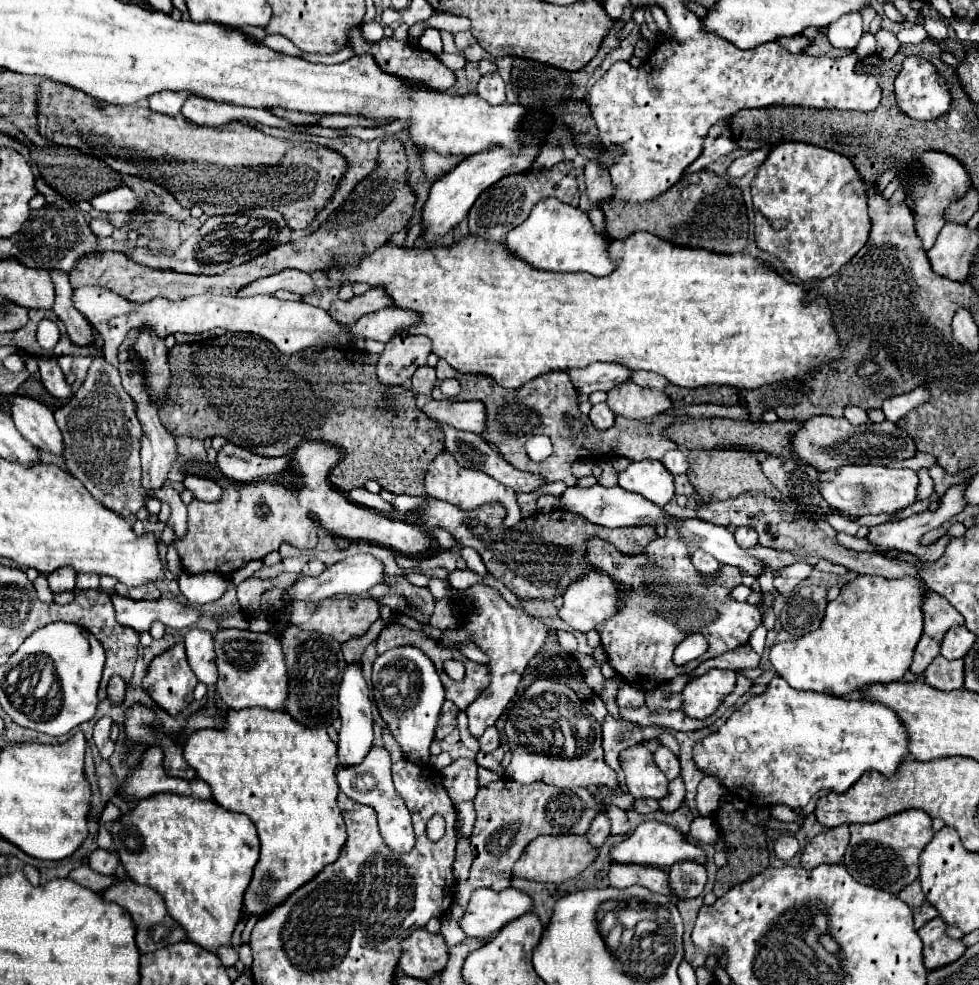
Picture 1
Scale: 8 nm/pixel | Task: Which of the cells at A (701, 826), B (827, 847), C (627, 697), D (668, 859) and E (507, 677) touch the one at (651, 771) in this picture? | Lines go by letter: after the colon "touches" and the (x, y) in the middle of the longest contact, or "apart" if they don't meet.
A: apart
B: apart
C: apart
D: apart
E: apart

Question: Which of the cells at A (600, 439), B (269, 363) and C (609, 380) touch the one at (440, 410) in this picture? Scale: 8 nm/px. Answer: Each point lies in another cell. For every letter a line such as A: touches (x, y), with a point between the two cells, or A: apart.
A: touches (481, 404)
B: touches (425, 415)
C: apart

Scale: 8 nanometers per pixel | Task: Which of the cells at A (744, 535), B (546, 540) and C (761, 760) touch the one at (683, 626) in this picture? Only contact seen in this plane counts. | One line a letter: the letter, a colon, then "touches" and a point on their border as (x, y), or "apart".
A: apart
B: touches (613, 546)
C: apart

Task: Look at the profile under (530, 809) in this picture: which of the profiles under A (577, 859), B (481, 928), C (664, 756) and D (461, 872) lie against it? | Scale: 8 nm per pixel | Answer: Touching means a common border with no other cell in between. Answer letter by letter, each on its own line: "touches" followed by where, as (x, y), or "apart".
A: touches (534, 839)
B: touches (493, 889)
C: apart
D: touches (471, 852)

